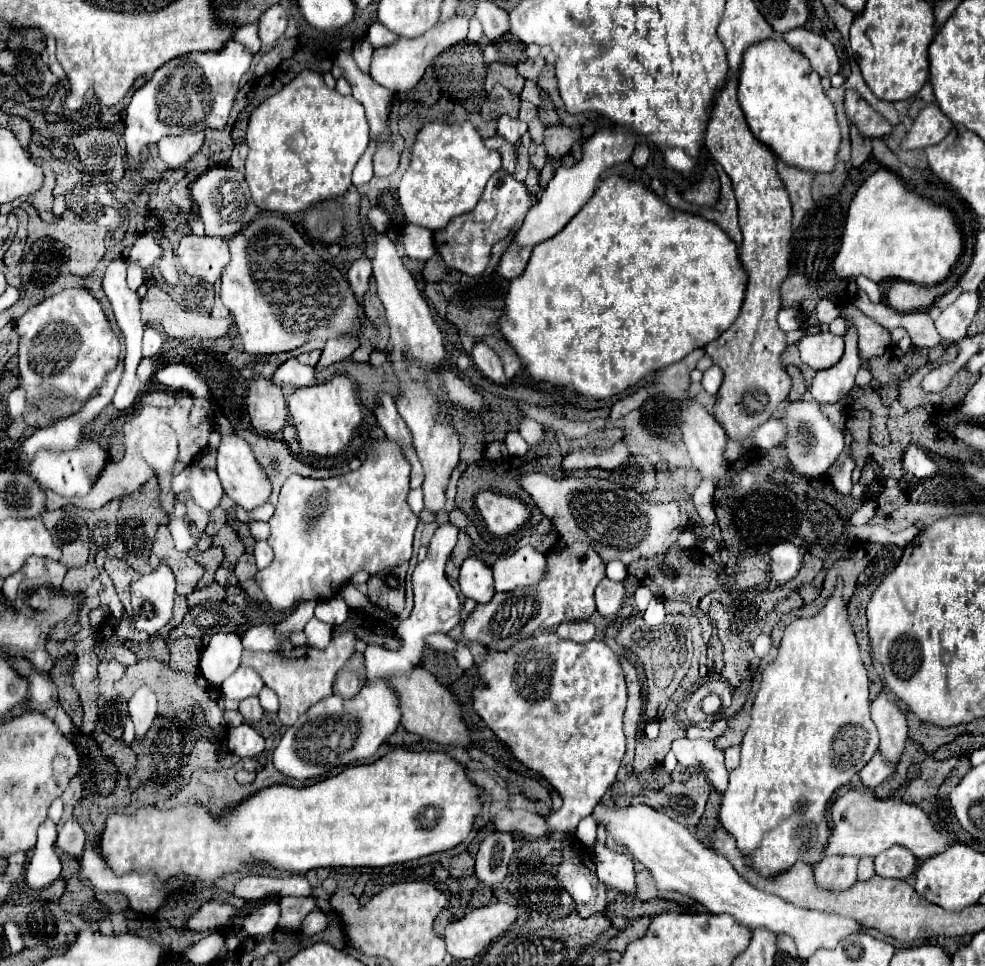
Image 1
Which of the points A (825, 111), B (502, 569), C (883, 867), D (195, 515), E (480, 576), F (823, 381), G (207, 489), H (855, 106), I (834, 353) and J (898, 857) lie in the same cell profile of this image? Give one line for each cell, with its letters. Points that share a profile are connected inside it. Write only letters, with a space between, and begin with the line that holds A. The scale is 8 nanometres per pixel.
A
B
C J
D
E
F
G
H
I

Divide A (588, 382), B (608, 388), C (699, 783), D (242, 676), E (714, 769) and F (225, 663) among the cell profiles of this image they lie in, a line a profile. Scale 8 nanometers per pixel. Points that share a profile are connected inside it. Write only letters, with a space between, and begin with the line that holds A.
A B
C
D
E
F

